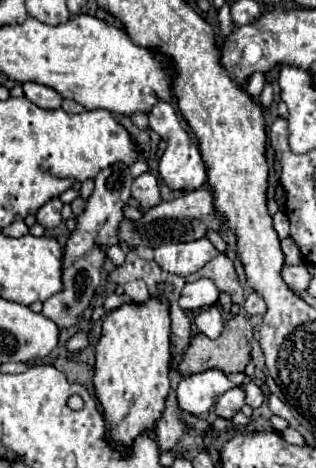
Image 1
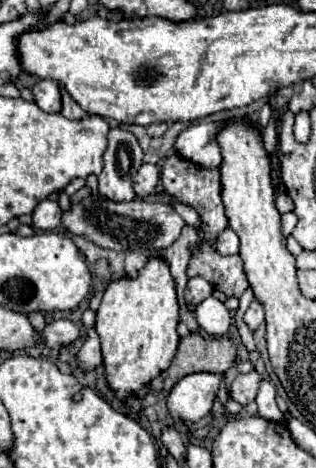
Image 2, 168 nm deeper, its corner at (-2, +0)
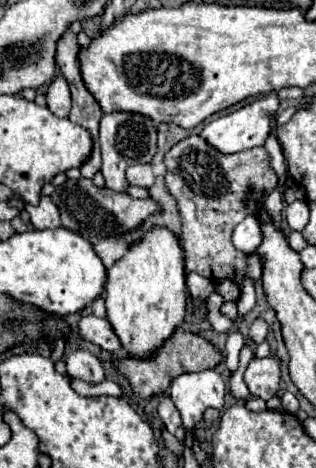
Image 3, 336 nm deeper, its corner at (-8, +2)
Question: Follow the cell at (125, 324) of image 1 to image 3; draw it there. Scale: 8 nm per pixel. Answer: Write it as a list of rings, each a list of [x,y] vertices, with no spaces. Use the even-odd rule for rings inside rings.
[[[152,226],[144,238],[132,244],[108,270],[106,318],[118,334],[128,356],[148,358],[184,322],[186,312],[186,270],[184,250],[176,234],[168,228]]]

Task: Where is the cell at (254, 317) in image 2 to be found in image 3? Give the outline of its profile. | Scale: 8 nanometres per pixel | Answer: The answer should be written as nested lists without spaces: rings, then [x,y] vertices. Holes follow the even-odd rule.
[[[256,318],[256,320],[252,322],[252,326],[250,326],[250,338],[252,338],[256,344],[260,344],[266,336],[268,336],[268,324],[266,324],[262,318]]]

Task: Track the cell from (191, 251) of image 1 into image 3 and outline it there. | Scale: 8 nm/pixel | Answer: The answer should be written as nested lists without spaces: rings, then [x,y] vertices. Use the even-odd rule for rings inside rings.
[[[256,214],[246,216],[234,230],[232,242],[238,250],[250,254],[262,244],[262,230],[260,230],[260,218]]]

